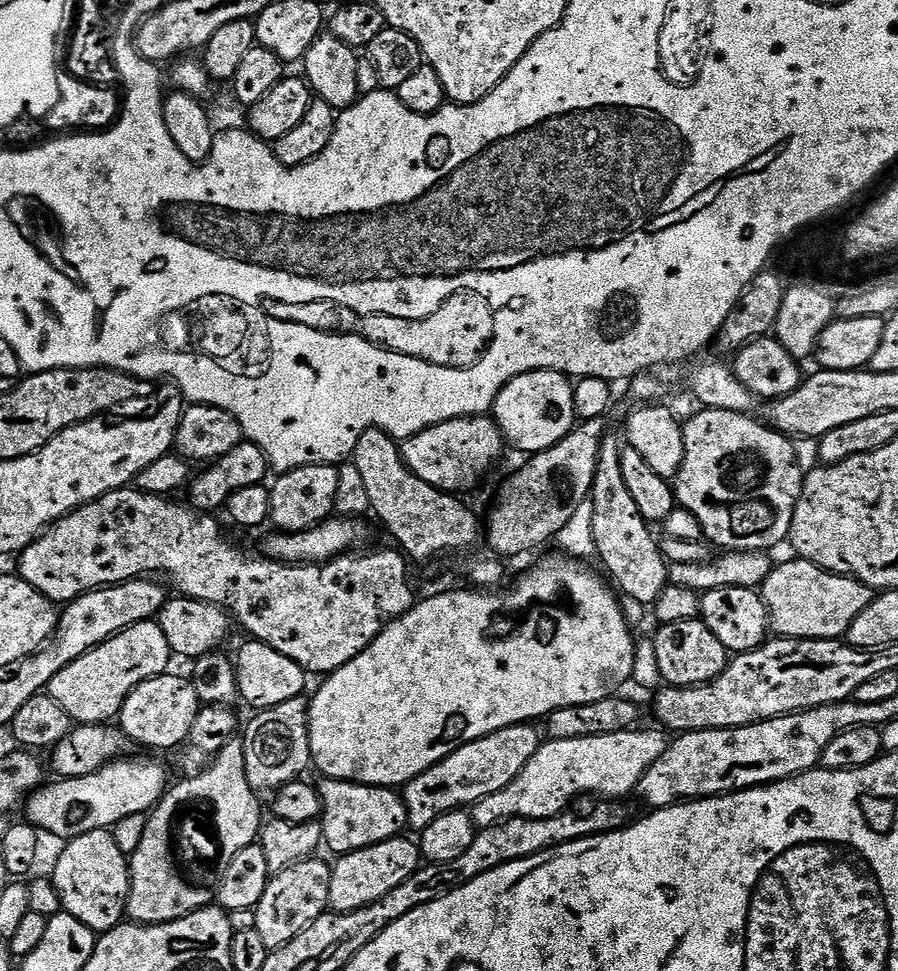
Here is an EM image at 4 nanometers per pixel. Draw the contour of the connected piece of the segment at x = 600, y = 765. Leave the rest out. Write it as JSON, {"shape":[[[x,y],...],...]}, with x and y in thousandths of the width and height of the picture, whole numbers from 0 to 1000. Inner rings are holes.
{"shape":[[[713,753],[602,765],[599,777],[586,785],[581,797],[577,797],[568,809],[555,814],[555,818],[546,818],[539,824],[533,824],[524,833],[531,854],[545,853],[557,844],[573,840],[612,842],[651,818],[663,818],[668,822],[695,822],[698,816],[707,817],[708,806],[715,797],[719,797],[719,793],[724,793],[724,789],[737,781],[746,765],[738,753]]]}

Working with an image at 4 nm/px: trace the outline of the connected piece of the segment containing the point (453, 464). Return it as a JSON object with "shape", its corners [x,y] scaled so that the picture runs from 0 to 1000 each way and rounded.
{"shape":[[[517,428],[514,432],[493,433],[492,436],[472,441],[465,447],[447,456],[449,474],[463,491],[504,509],[526,502],[535,490],[553,474],[561,460],[561,452],[551,434],[543,428]]]}

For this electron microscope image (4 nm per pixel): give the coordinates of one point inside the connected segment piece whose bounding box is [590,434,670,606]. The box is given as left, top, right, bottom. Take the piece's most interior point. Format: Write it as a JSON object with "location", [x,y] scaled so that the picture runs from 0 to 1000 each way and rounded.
{"location":[695,559]}

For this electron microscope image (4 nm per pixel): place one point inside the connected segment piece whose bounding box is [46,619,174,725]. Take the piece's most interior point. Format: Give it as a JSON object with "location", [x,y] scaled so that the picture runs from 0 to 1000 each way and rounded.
{"location":[104,710]}

